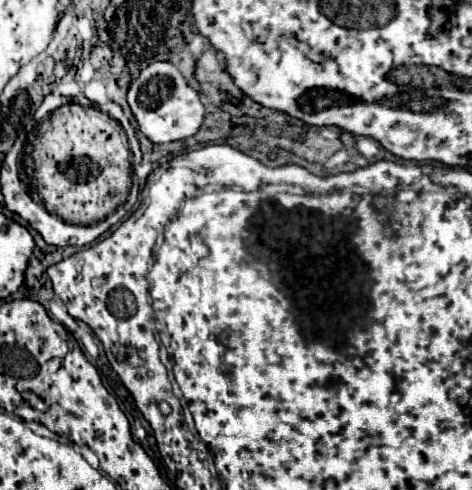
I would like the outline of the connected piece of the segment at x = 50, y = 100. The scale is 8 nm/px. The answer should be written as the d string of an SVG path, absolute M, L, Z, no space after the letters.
M53 94L47 95L34 115L32 116L32 122L37 123L39 119L43 119L43 117L47 117L51 111L55 111L55 109L59 108L62 105L66 104L66 97L64 96L56 96Z

